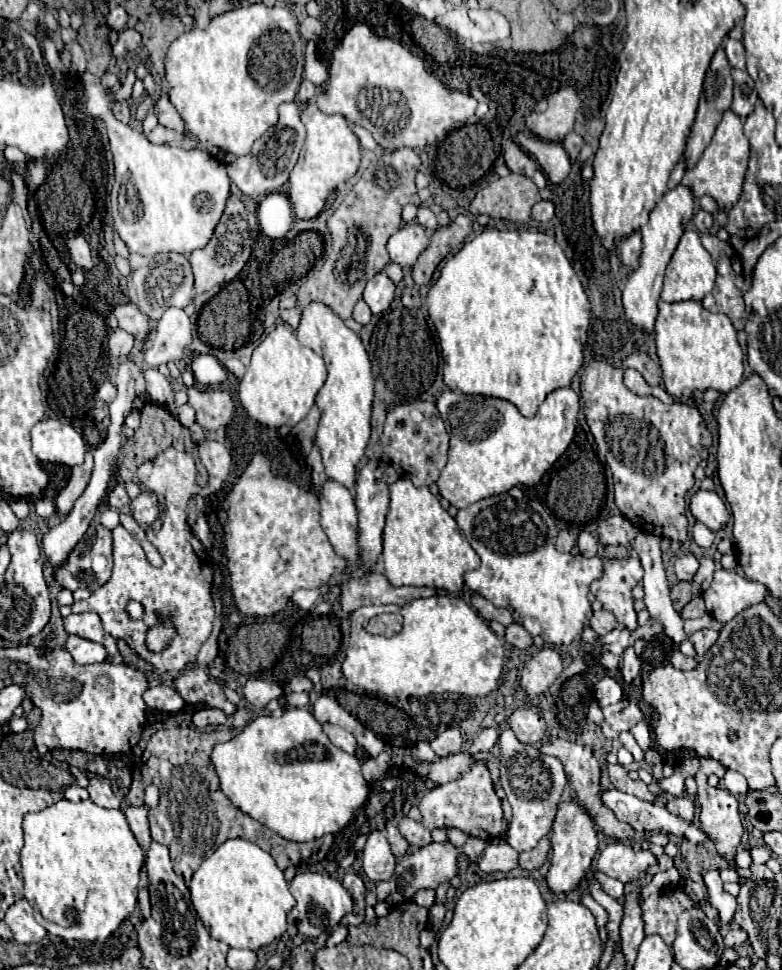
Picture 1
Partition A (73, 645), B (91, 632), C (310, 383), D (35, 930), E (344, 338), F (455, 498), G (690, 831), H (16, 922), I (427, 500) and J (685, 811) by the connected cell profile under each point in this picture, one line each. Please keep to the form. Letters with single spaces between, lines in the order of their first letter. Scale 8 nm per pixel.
A
B
C
D H
E
F
G
I
J

